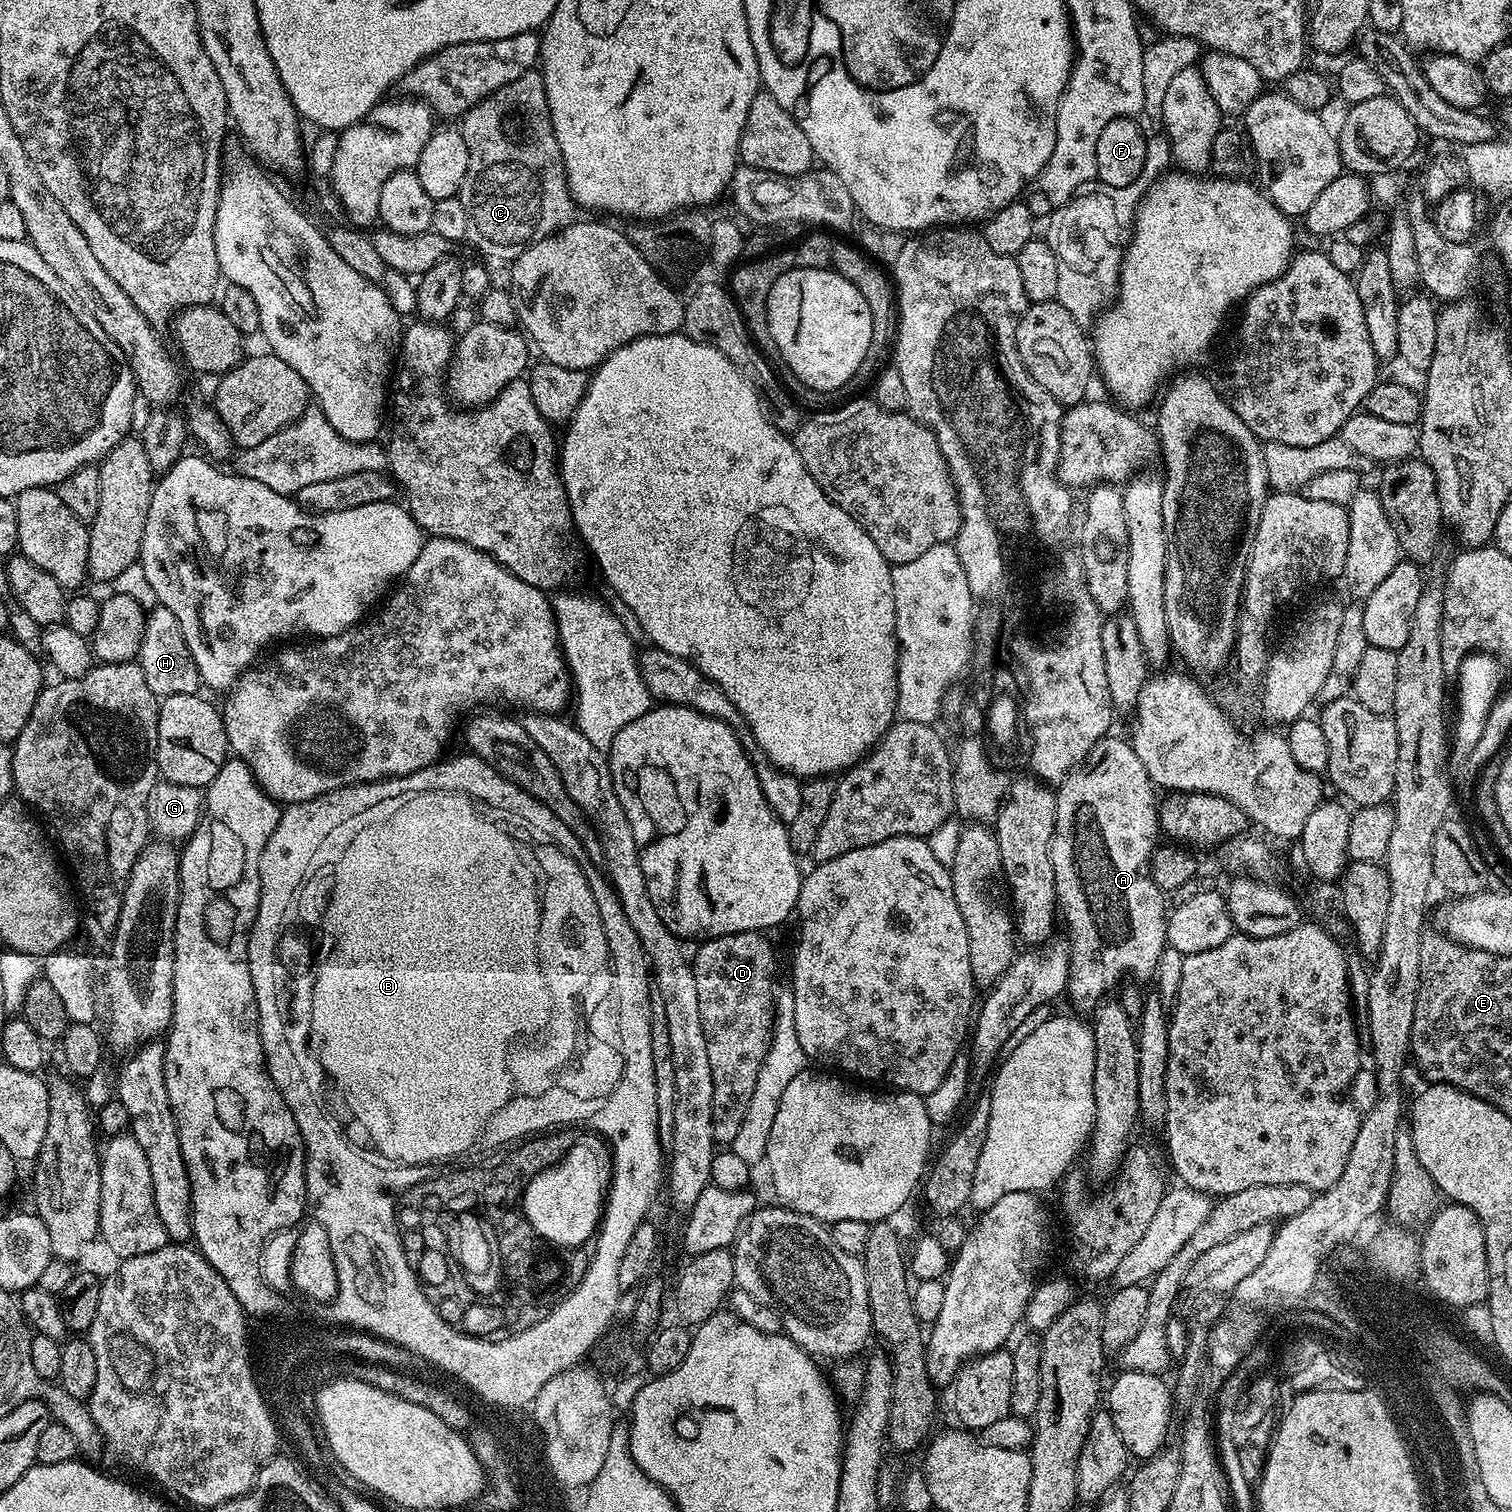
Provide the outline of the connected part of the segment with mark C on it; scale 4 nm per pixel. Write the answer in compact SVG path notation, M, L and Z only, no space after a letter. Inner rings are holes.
M533 70L522 74L522 78L514 78L514 82L475 104L464 113L458 130L462 138L466 138L466 150L470 150L470 166L466 166L466 178L458 193L462 206L466 206L466 240L482 255L511 262L534 246L534 242L542 242L577 219L578 205L570 194L562 150L558 150L558 138L554 138L554 126L550 122L543 72ZM504 116L521 116L528 133L521 140L507 136L504 133Z

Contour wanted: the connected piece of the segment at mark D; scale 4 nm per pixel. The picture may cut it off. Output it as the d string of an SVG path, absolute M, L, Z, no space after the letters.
M735 932L708 938L691 957L694 978L698 982L698 1014L702 1014L702 1030L706 1034L706 1055L710 1057L710 1074L714 1077L714 1140L717 1145L728 1146L742 1130L746 1110L762 1062L772 1045L772 1027L776 1025L776 952L758 932Z

